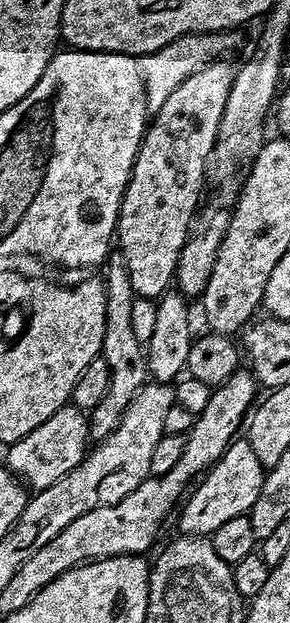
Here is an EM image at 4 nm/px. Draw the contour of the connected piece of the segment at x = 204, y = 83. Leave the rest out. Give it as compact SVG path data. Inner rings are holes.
M228 60L206 64L201 70L194 72L194 76L182 80L182 84L178 84L174 92L170 92L166 104L162 104L162 108L151 115L132 165L128 187L124 189L115 233L119 257L123 258L128 270L132 291L139 297L156 300L173 285L180 253L188 243L188 235L201 205L200 189L204 186L204 169L207 166L209 169L210 166L212 149L218 136L218 124L222 120L222 108L226 108L236 71L237 67L231 66Z

